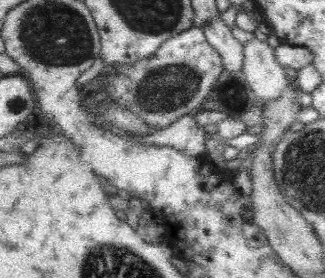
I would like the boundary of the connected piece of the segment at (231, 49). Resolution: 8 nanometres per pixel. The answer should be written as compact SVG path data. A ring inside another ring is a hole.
M219 16L211 18L203 26L206 40L218 51L222 57L223 68L228 72L237 73L243 70L243 45L232 36L228 27Z

